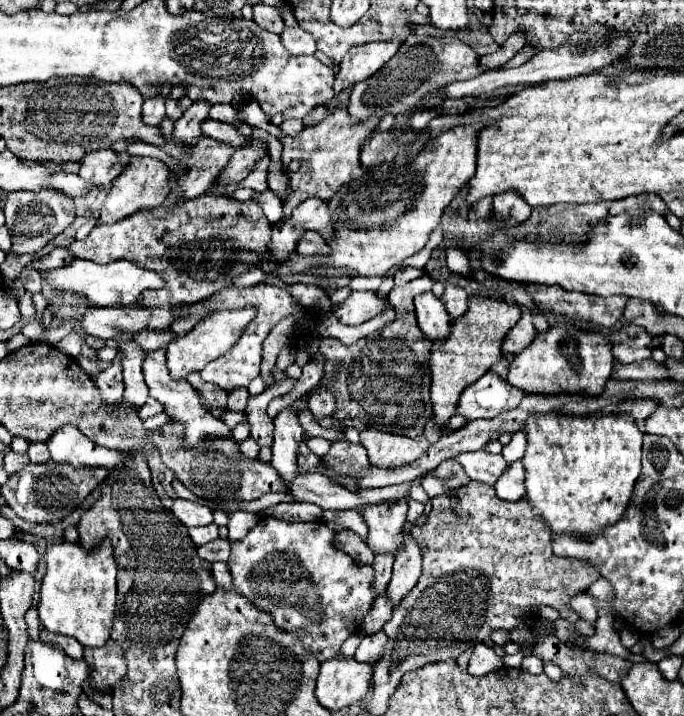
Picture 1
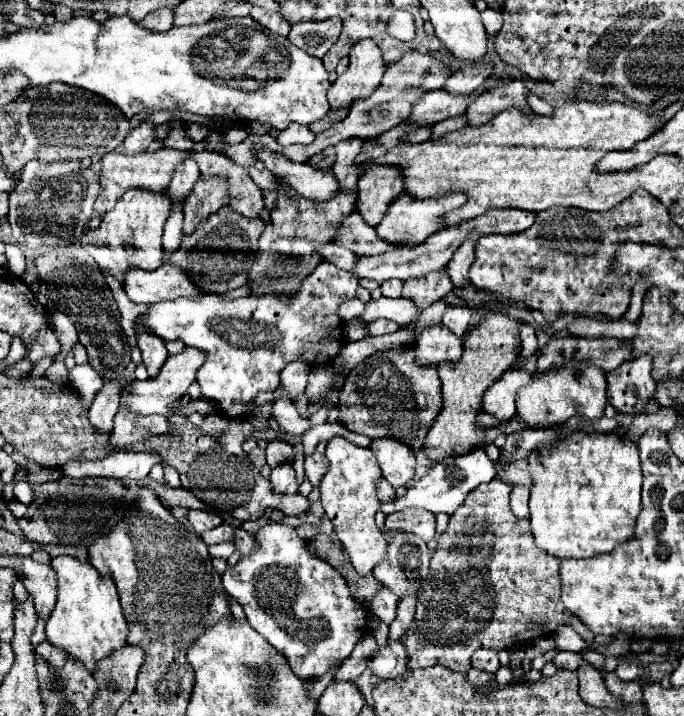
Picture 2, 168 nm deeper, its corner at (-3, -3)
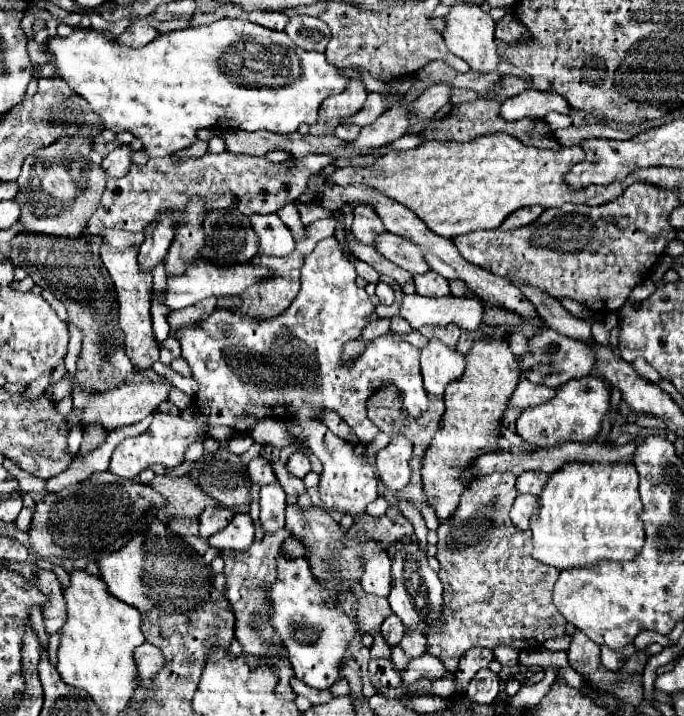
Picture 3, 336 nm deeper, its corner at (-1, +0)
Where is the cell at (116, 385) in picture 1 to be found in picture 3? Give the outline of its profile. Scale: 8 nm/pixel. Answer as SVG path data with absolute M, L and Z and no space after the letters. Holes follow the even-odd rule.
M90 425L84 429L84 439L82 439L82 445L80 445L80 455L86 455L90 453L92 449L96 449L98 445L102 445L102 441L106 439L106 429L102 429L102 425Z

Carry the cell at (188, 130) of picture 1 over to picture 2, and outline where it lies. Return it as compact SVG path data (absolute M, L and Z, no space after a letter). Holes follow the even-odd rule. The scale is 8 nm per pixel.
M186 158L186 160L176 168L174 178L172 178L172 182L170 182L168 190L166 190L166 196L168 196L168 200L170 200L172 206L174 206L174 204L182 204L182 202L188 198L188 194L192 192L198 176L200 176L198 164L196 164L194 160L190 160L190 158Z

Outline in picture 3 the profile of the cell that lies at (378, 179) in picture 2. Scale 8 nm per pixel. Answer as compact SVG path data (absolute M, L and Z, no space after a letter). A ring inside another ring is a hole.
M362 203L358 207L354 207L354 223L352 223L352 233L366 245L374 243L374 237L378 233L384 233L384 225L378 217L378 213L374 211L374 207Z

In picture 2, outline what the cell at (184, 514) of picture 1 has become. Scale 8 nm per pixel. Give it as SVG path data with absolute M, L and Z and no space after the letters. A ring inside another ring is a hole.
M190 510L188 520L194 526L194 530L200 532L200 534L206 532L206 530L212 530L212 528L216 528L216 526L220 526L224 522L220 516L204 512L204 510Z

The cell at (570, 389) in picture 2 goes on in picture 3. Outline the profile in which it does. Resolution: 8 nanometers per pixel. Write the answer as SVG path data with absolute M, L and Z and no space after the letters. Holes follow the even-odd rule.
M586 375L582 379L572 379L556 389L556 397L536 407L528 407L516 419L516 433L530 445L546 449L556 447L566 441L592 441L598 431L604 413L610 405L610 389L600 377Z

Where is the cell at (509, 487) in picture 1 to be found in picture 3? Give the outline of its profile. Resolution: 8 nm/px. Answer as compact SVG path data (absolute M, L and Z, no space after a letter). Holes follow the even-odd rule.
M518 495L512 505L510 517L514 519L514 525L518 529L528 529L528 521L534 515L534 511L536 511L536 497L534 495Z

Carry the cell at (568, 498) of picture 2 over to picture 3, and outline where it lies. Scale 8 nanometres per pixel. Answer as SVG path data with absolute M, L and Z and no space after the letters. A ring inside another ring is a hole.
M566 463L562 469L550 475L546 487L538 495L538 511L530 519L534 557L556 569L596 565L602 559L630 561L644 545L640 513L642 499L638 493L638 471L634 463Z

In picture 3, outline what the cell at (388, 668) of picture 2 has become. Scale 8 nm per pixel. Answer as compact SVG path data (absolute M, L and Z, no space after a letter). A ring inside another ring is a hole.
M424 653L424 655L420 655L420 657L412 657L410 661L408 661L408 667L400 673L402 675L402 683L414 683L414 681L418 681L420 677L426 677L426 675L430 675L432 679L438 679L438 677L442 677L442 675L446 675L448 671L444 669L444 665L436 659L436 657L432 657L432 655L428 655L428 653Z

